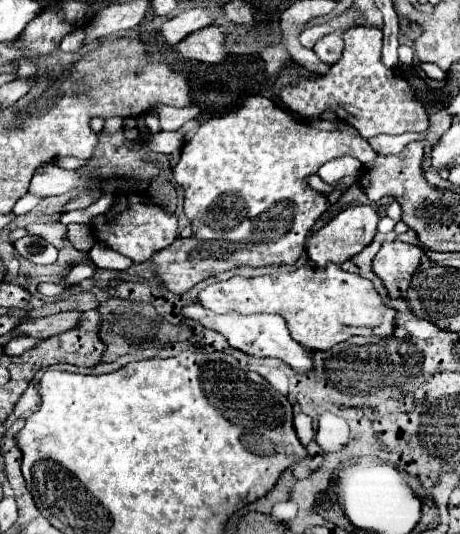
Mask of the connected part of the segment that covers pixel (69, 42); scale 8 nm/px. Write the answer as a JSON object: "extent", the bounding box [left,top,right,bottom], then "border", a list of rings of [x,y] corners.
{"extent":[61,30,85,52],"border":[[[77,30],[73,34],[69,34],[63,42],[61,42],[61,50],[63,52],[77,52],[85,46],[85,32],[83,30]]]}

